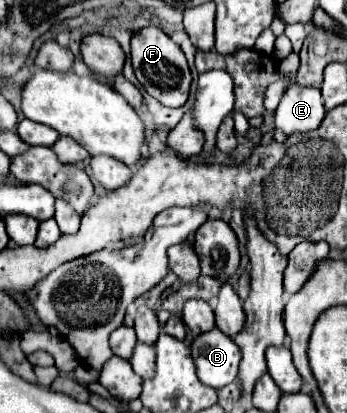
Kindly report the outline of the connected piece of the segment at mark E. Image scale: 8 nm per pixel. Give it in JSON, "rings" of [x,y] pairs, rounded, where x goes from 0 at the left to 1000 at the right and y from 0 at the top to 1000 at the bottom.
{"rings":[[[841,203],[790,271],[790,310],[824,329],[882,324],[922,310],[934,276],[934,242],[916,213]]]}

